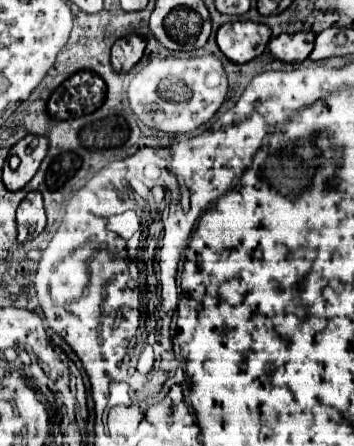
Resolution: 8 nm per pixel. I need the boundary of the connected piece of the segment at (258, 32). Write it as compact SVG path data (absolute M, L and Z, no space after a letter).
M229 22L217 32L217 44L221 52L235 64L245 64L265 52L271 38L271 30L265 24L255 22Z

